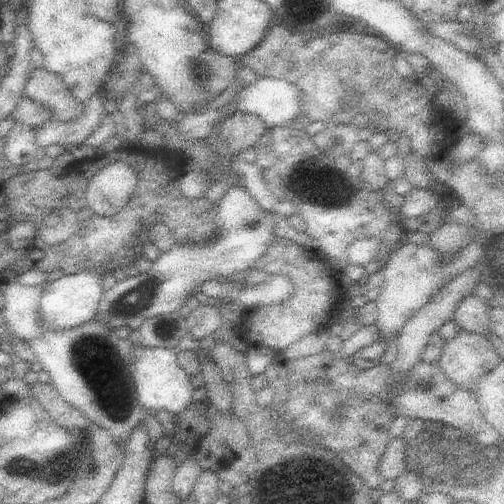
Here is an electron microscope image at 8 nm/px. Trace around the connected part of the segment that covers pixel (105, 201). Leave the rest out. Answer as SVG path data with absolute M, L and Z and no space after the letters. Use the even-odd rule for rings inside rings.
M113 162L101 168L85 190L86 204L97 217L117 214L133 196L138 175L123 162Z

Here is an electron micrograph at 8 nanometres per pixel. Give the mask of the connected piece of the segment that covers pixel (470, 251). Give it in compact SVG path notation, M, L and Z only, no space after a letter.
M481 239L469 240L461 252L457 252L449 262L441 260L441 254L431 245L419 245L414 241L403 241L383 265L382 287L375 304L377 304L377 320L375 326L379 331L379 338L389 342L398 336L403 324L425 304L431 296L447 281L457 276L462 270L474 267L484 256Z

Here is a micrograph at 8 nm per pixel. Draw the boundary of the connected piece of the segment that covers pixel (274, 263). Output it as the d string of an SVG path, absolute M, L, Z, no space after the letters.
M275 236L267 251L249 269L253 267L290 277L293 286L299 288L299 294L293 294L287 302L281 302L277 306L259 306L245 312L239 322L249 328L249 334L253 335L255 341L260 341L266 348L273 350L275 355L283 353L289 345L310 333L324 328L335 313L335 304L343 304L346 300L346 291L341 286L343 278L334 267L324 261L321 252L307 251L292 240Z

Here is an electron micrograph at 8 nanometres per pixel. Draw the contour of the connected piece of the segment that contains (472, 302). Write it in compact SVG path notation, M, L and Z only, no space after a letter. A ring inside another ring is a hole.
M471 292L457 302L452 319L461 330L488 336L491 332L489 322L491 310L491 303L486 303Z

